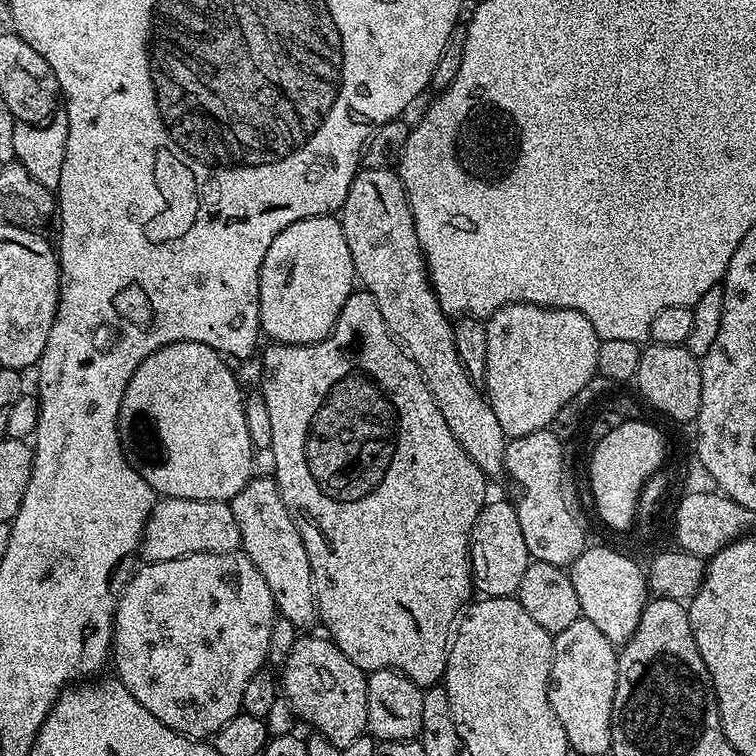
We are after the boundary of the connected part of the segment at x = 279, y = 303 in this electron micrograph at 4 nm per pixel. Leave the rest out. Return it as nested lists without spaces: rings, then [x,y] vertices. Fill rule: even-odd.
[[[335,215],[302,218],[282,230],[270,242],[260,267],[260,331],[277,344],[319,344],[326,339],[354,290],[356,271],[346,246],[346,234]]]

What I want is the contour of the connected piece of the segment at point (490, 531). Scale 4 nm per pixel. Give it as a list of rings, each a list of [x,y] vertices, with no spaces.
[[[489,499],[485,503],[474,522],[468,539],[468,555],[472,566],[472,582],[477,593],[480,592],[485,597],[515,596],[518,586],[522,582],[522,574],[526,574],[528,569],[530,557],[526,550],[526,538],[522,538],[522,526],[518,526],[516,505],[511,499],[509,501]]]

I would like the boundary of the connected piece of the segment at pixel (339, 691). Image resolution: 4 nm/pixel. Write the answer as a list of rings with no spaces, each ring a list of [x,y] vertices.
[[[304,634],[297,639],[282,667],[282,696],[292,705],[297,717],[304,720],[319,735],[330,738],[340,749],[350,746],[360,736],[365,735],[366,694],[368,676],[346,654],[338,650],[331,639]]]

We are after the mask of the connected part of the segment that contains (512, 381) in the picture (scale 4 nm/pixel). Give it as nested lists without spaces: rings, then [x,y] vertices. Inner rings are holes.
[[[510,303],[487,317],[483,387],[509,438],[548,428],[558,410],[597,375],[600,337],[573,308]],[[488,387],[488,388],[487,388]]]

